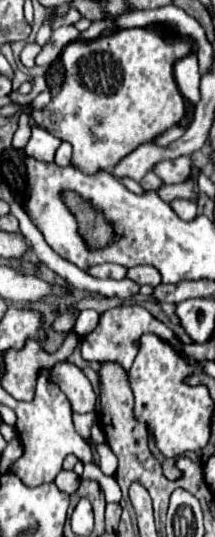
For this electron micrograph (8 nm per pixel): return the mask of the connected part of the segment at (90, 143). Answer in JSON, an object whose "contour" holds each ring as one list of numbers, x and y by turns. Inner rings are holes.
{"contour":[[148,26,148,28,118,30,118,32,110,34,110,36,100,36,100,38,90,40,90,42,84,42,84,40,70,42,70,44,64,48,62,56,60,56,60,60,62,60,66,72,64,72,64,82,62,82,58,94,52,96,52,102,50,102,46,108,42,108,42,110,32,110,30,104,22,106,22,110,24,110,28,116,32,116,34,122,36,122,40,128,44,128,44,130,52,132,54,136,58,136,60,140,72,144,72,148,74,148,72,166,74,166,74,168,78,168,80,172,86,172,86,174,94,174,94,172,100,172,100,170,112,170,114,164,118,164,118,160,122,160,122,156,128,156,134,148,138,148,140,144,146,144,146,136,150,136,150,124,178,124,178,122,184,118,184,114,186,114,186,104,184,104,184,98,182,98,182,94,180,94,180,90,178,90,178,86,176,86,176,80,174,80,174,64,176,64,176,60,184,58,184,56,190,54,190,52,192,52,192,44,190,44,190,42,186,42,186,40,172,40,172,42,168,42,168,40,162,38,162,36,158,34,158,30,152,28,152,26]]}

